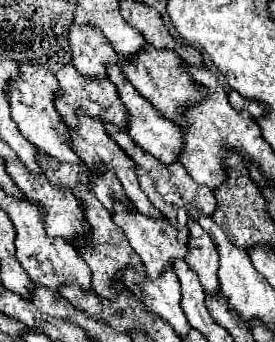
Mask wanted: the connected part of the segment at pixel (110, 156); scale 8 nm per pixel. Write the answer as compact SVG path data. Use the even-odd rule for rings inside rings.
M78 110L76 116L78 116L78 128L68 129L68 133L70 135L70 144L72 148L78 152L80 160L86 162L86 160L94 158L94 162L98 162L98 164L104 164L104 162L106 162L108 170L112 170L112 172L118 176L118 180L122 182L128 200L138 208L138 212L142 212L142 214L146 214L146 216L150 216L150 218L160 220L162 214L150 204L148 196L146 196L144 190L140 188L140 182L138 182L138 178L136 178L136 166L134 166L134 162L132 162L130 158L126 158L126 154L122 154L122 150L118 148L118 144L108 136L104 124L102 124L100 120L96 120L96 118L86 116L82 110Z

